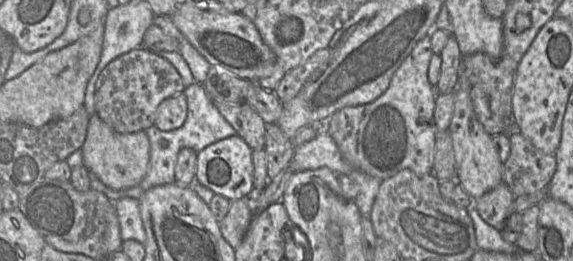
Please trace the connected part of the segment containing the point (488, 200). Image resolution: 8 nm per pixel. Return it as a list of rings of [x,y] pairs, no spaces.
[[[502,182],[482,197],[474,199],[474,206],[485,222],[502,231],[514,212],[514,198],[509,187]]]

